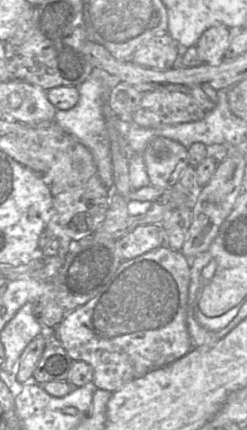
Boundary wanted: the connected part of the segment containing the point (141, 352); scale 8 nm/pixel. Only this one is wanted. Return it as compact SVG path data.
M167 245L148 251L130 260L123 260L115 273L107 281L100 292L86 304L68 313L55 328L55 336L60 341L73 361L84 361L93 368L93 383L98 389L110 392L117 391L126 383L142 377L150 371L169 365L185 356L193 349L187 328L187 302L190 283L190 260L180 250L172 250Z

